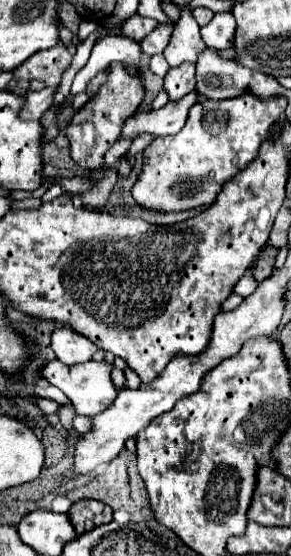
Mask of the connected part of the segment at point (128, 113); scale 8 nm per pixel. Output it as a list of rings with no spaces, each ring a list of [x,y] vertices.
[[[111,63],[109,77],[103,83],[101,91],[83,109],[79,109],[73,115],[71,123],[65,129],[65,135],[71,141],[71,159],[77,165],[87,167],[89,171],[101,169],[105,153],[121,135],[121,125],[125,125],[125,121],[129,117],[133,117],[133,113],[137,113],[141,103],[143,103],[143,81],[141,81],[141,77],[131,77],[129,71],[121,63]]]

